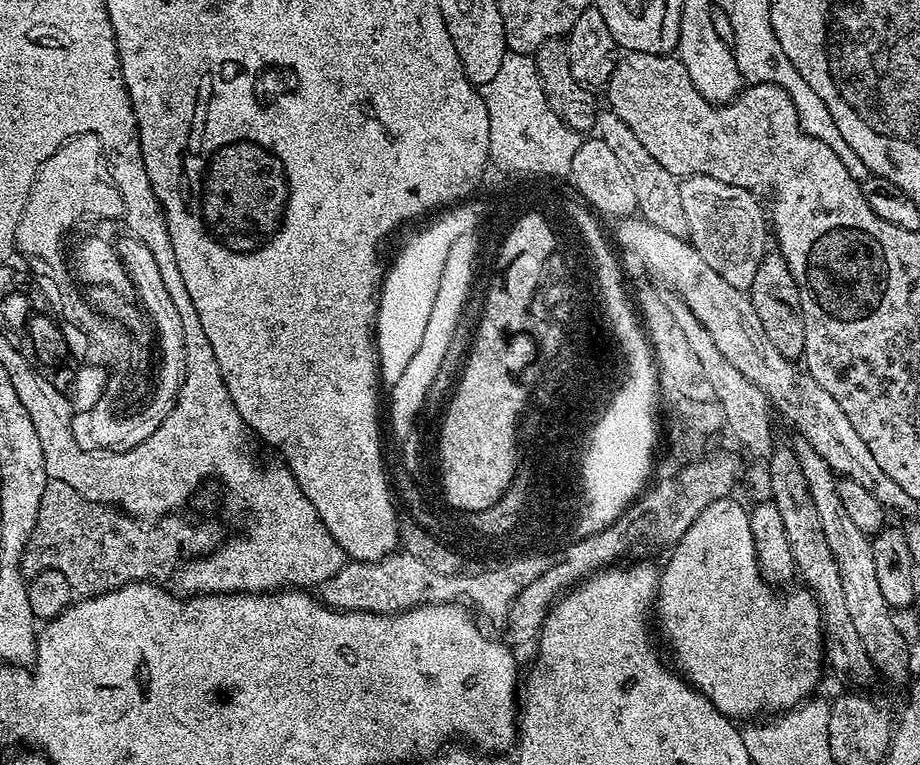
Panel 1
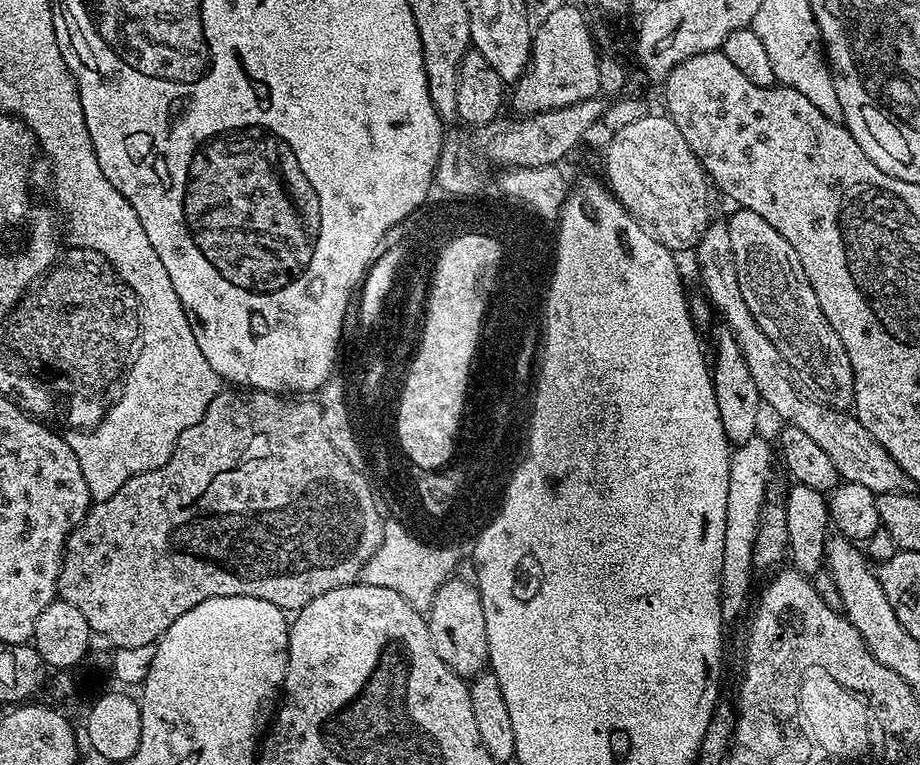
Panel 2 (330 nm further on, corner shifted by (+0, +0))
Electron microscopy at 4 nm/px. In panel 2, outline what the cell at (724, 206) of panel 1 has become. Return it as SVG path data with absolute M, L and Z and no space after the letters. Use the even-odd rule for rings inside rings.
M741 207L735 211L726 222L730 250L739 289L757 326L762 334L766 334L766 338L774 342L774 346L778 346L784 361L798 380L800 375L799 383L805 389L808 387L816 392L812 394L819 403L837 410L851 409L854 404L854 378L846 346L842 346L842 338L838 338L826 314L822 314L818 298L813 296L808 281L804 279L790 242L786 242L786 238L782 238L782 234L778 234L778 230L774 230L774 226L762 218L762 214L754 214L754 210Z

